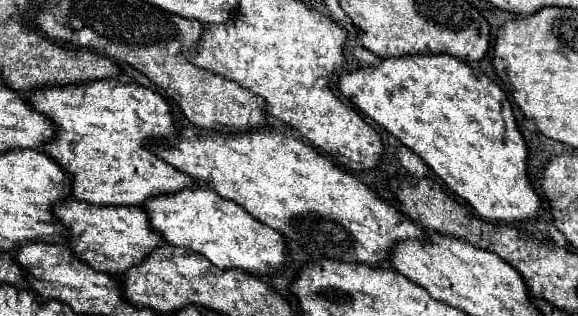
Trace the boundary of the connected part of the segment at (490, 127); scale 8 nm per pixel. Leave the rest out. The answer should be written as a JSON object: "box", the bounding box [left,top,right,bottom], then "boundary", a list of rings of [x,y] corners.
{"box":[338,54,542,222],"boundary":[[[446,54],[404,56],[386,58],[378,66],[364,66],[358,72],[342,74],[338,88],[366,116],[414,150],[460,198],[472,204],[480,216],[500,222],[542,218],[542,198],[528,176],[528,146],[516,124],[508,98],[500,96],[502,88],[484,72]]]}

